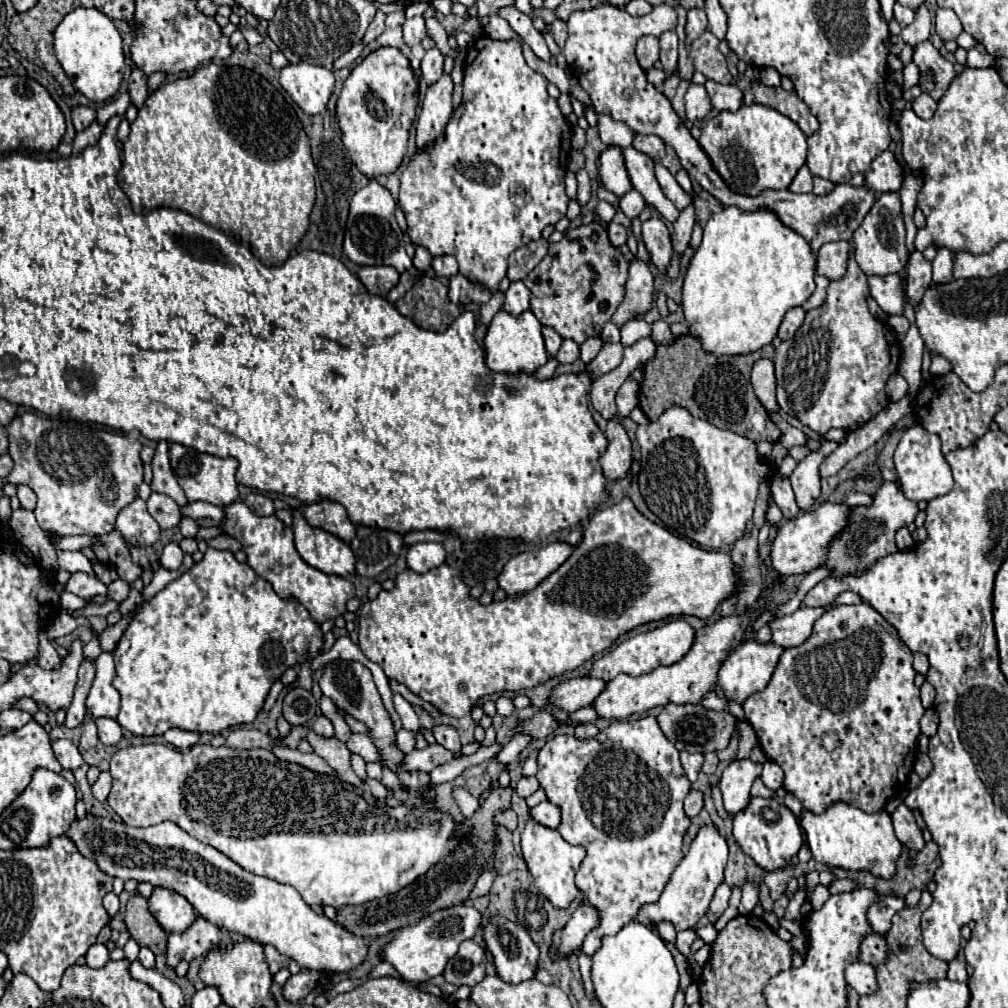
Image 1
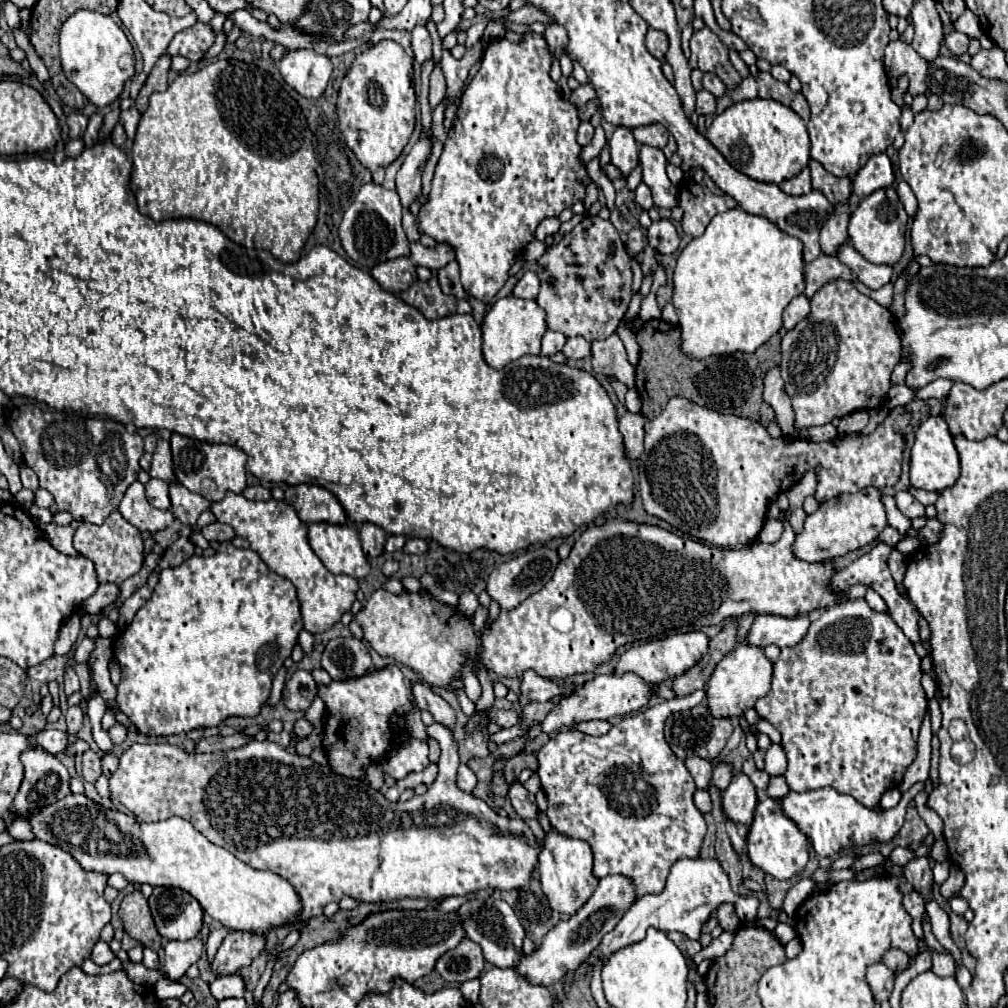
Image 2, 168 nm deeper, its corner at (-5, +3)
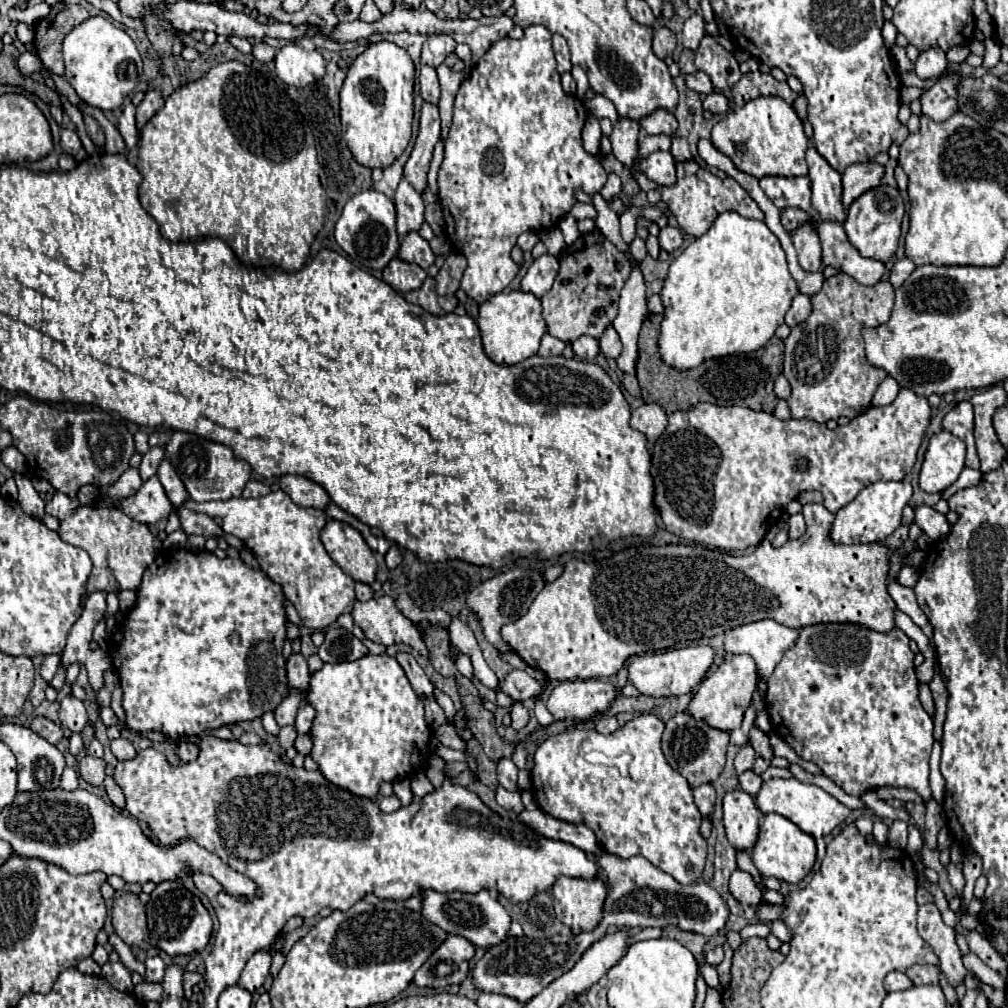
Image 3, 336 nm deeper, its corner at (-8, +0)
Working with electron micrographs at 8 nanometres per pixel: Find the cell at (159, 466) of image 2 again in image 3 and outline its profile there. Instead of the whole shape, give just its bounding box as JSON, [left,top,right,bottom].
[140,447,164,481]

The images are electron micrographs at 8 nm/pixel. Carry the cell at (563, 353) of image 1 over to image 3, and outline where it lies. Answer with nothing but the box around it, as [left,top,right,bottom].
[572,337,600,361]

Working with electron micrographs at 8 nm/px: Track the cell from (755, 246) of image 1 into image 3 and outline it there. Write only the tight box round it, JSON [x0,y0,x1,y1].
[658,211,798,371]

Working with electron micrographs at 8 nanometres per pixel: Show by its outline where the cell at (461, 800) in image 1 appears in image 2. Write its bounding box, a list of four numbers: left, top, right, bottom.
[457,764,477,792]

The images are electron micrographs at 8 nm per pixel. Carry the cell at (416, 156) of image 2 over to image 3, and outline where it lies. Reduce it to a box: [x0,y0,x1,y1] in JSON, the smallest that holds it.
[394,177,424,237]

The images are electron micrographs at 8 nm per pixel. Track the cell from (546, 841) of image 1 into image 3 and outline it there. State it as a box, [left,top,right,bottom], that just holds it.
[552,875,606,933]

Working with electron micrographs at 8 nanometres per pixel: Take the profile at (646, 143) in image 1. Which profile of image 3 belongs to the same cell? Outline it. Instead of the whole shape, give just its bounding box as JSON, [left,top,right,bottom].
[640,109,676,135]

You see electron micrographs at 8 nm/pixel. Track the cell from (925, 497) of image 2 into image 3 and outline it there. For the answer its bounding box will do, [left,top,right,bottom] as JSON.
[941,467,982,500]

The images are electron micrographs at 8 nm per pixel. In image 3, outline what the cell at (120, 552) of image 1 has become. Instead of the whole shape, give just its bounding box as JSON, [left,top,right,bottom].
[46,493,160,595]

